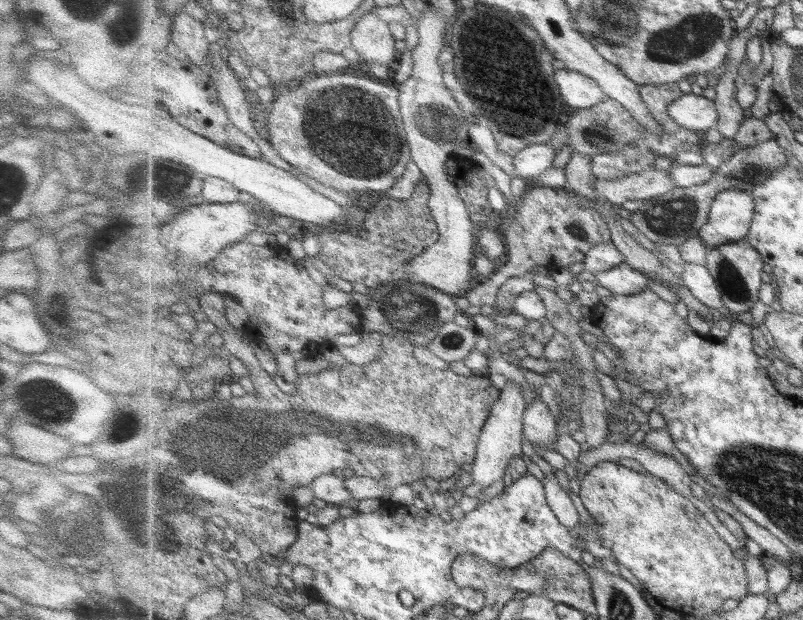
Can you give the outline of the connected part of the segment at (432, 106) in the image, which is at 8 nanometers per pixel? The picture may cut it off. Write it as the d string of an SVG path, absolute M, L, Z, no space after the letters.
M433 11L423 14L417 28L419 41L411 51L413 69L410 77L397 85L400 89L400 112L404 122L405 139L410 146L411 160L421 170L427 186L429 200L427 207L437 224L437 242L427 247L410 264L407 272L412 274L412 280L450 294L452 297L465 296L473 288L474 266L476 256L475 224L471 222L471 212L461 198L459 189L453 184L446 173L446 162L454 157L454 150L459 142L470 138L468 122L464 117L460 104L453 98L448 86L443 80L444 67L437 60L445 45L445 24L443 15Z

